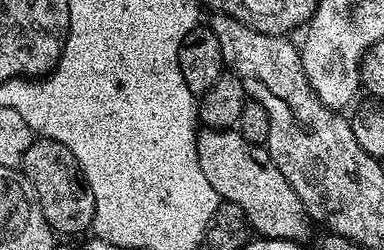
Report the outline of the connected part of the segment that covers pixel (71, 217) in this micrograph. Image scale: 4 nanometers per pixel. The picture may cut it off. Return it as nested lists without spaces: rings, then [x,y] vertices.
[[[48,137],[32,140],[29,151],[25,151],[21,172],[33,183],[33,191],[41,203],[41,211],[56,234],[83,233],[95,223],[95,204],[91,189],[79,172],[77,159],[65,147]]]

